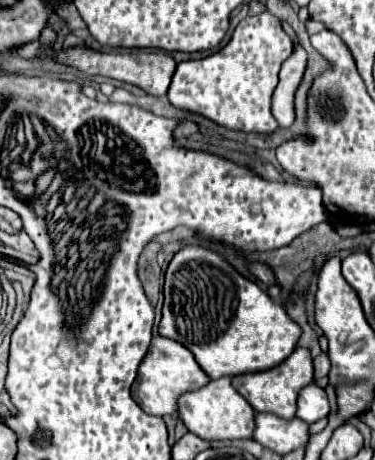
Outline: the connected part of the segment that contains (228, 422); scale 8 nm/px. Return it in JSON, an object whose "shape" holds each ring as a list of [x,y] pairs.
{"shape":[[[223,376],[217,380],[209,380],[199,390],[185,392],[177,400],[179,416],[189,432],[197,434],[205,440],[237,440],[237,438],[251,438],[253,436],[253,416],[255,410],[241,398],[235,388],[231,386],[231,378]]]}

